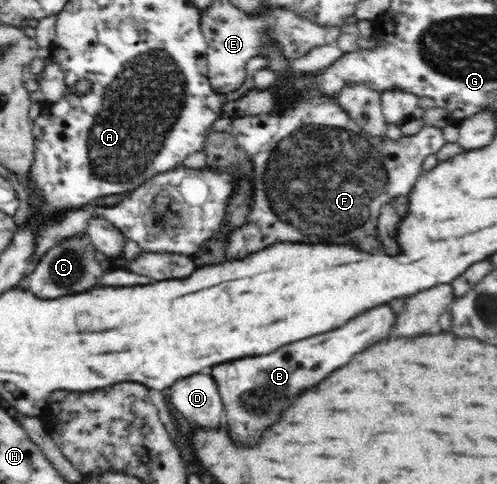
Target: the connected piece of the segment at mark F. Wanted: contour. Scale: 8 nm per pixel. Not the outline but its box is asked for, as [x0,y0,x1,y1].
[226,90,446,261]

